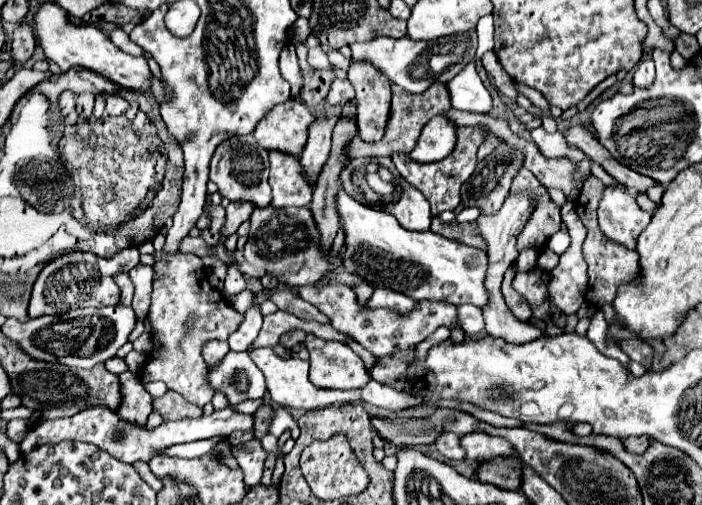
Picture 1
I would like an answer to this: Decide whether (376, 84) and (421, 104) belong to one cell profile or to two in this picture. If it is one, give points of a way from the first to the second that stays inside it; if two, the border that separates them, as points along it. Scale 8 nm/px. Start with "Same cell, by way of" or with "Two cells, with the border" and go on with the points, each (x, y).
Two cells, with the border (357, 134), (359, 134), (364, 144), (379, 142), (383, 139), (388, 120), (391, 116), (391, 84)

